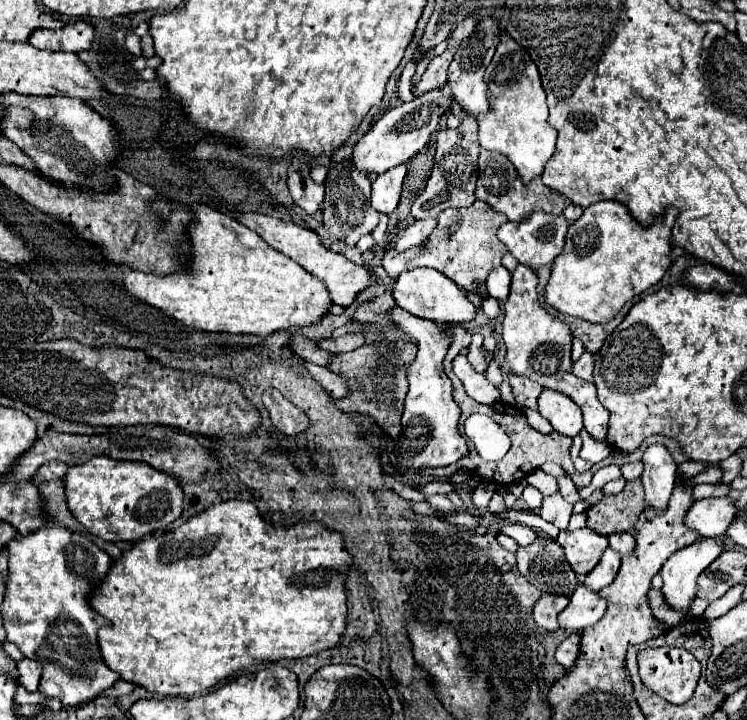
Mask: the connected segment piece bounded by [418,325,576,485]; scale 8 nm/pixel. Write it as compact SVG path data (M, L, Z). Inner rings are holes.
M456 325L456 329L452 329L454 331L454 341L452 341L452 349L448 349L448 353L446 353L446 359L444 359L444 371L446 371L446 375L450 377L450 381L454 383L454 399L456 399L456 403L462 407L462 421L466 421L470 415L474 415L474 413L484 413L484 415L488 415L488 417L492 417L494 421L498 421L502 427L504 427L504 431L508 433L508 437L510 437L510 441L512 441L512 447L510 447L510 451L506 453L506 457L502 459L502 461L498 461L498 463L482 463L482 459L478 459L478 455L472 455L472 453L468 453L468 457L464 457L464 459L460 459L460 461L456 461L454 463L454 469L452 469L452 465L448 465L448 467L444 467L444 469L424 469L424 471L418 471L418 473L422 473L422 475L444 475L444 477L452 477L456 471L460 471L460 469L466 469L468 473L472 473L478 481L494 481L494 483L498 483L498 485L512 485L512 483L518 483L518 481L522 481L526 475L530 475L532 471L536 471L544 461L554 461L554 463L558 463L558 465L562 465L568 473L576 473L576 469L574 469L574 465L572 465L572 459L570 459L570 445L572 445L572 439L568 436L560 435L560 433L556 433L556 431L552 431L552 433L548 433L548 435L542 435L542 433L538 433L536 429L532 429L528 423L526 423L526 415L524 415L524 411L522 409L518 409L518 407L514 407L514 405L510 405L510 403L504 403L504 401L498 401L498 403L494 403L494 405L482 405L482 403L478 403L478 401L474 401L472 397L468 397L468 393L464 391L464 387L462 387L462 383L460 383L460 379L452 373L452 359L460 353L460 349L462 347L466 347L466 345L470 345L470 333L464 329L464 327L460 327L460 325Z

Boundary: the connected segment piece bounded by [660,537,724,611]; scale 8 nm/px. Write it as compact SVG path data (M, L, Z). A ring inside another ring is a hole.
M700 537L688 549L680 549L680 553L674 553L664 567L660 569L660 575L664 579L664 597L672 609L688 611L694 595L696 595L696 579L698 575L720 557L724 551L724 541L720 539L706 539Z

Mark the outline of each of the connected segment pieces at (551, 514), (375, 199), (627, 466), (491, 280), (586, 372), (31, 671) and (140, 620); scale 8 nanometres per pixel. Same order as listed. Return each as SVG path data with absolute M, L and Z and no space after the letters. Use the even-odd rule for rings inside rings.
M550 495L544 497L544 505L540 509L540 517L552 525L556 525L560 531L568 529L568 521L572 515L572 505L562 499L562 495Z
M396 165L372 181L372 207L380 213L390 215L398 207L402 179L406 175L406 165Z
M630 461L630 463L624 463L622 467L620 467L620 471L622 471L622 475L630 481L630 479L638 479L640 475L642 475L642 465L640 465L640 461Z
M494 267L486 279L486 287L488 287L488 295L504 301L510 293L510 271L506 267Z
M584 353L572 367L572 373L580 379L586 379L586 381L592 381L592 371L594 371L594 357L592 353Z
M22 659L22 661L18 661L18 671L20 671L20 683L28 691L38 691L42 665L38 661L32 661L32 659Z
M232 501L232 503L218 503L208 507L206 511L192 515L180 527L166 531L158 537L144 537L142 541L134 543L128 551L120 555L106 573L104 581L90 593L90 605L96 613L106 617L112 627L100 627L98 645L104 663L120 673L120 679L140 685L152 693L160 695L178 695L178 697L194 697L206 689L216 687L218 681L226 679L234 671L242 667L250 667L261 663L282 661L282 659L300 659L308 655L316 655L324 649L338 645L338 637L346 627L346 595L344 595L344 575L350 571L350 555L342 545L340 533L334 533L318 523L298 523L294 527L280 527L272 529L272 523L267 523L258 513L258 509L248 501Z

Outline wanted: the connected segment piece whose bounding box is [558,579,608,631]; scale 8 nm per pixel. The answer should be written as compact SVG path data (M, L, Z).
M582 579L570 599L570 605L558 615L558 623L560 629L568 629L568 631L582 631L594 623L598 623L602 619L602 615L606 613L608 603L604 601L604 597L600 597L598 591L588 589Z

